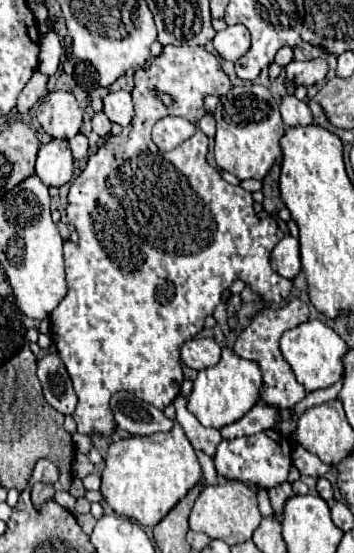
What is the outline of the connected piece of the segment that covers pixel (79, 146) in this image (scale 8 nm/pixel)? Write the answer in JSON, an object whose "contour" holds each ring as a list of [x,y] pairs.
{"contour":[[[82,133],[74,135],[74,137],[70,139],[70,149],[72,149],[72,157],[74,157],[76,161],[88,157],[88,139],[86,139]]]}

